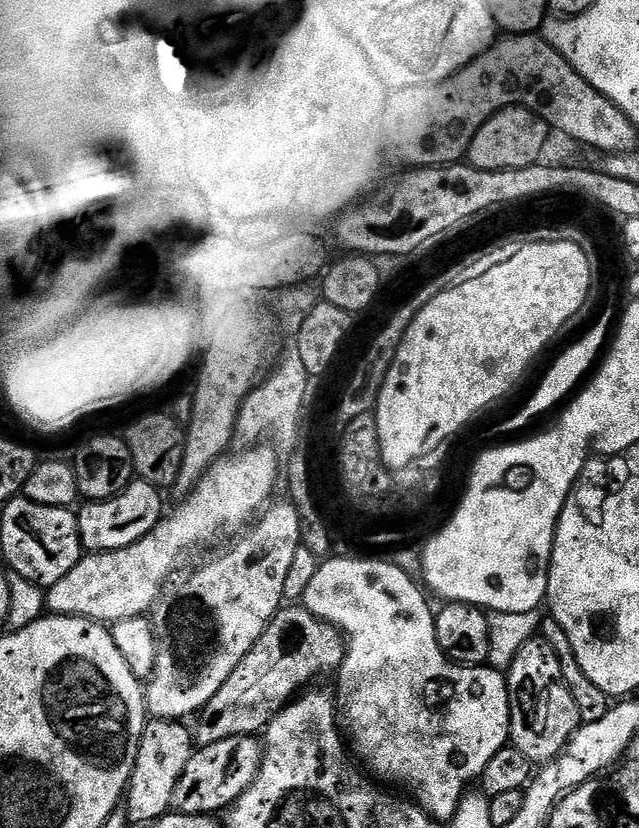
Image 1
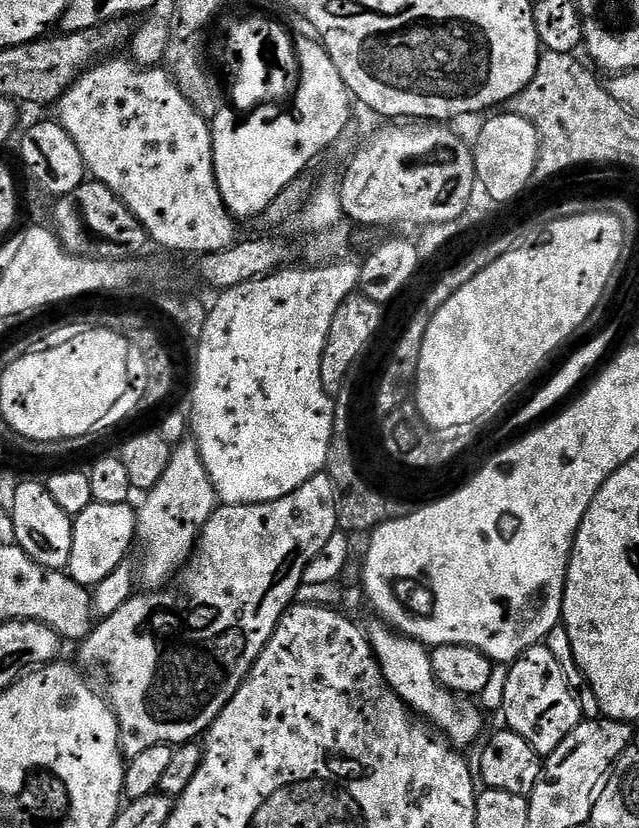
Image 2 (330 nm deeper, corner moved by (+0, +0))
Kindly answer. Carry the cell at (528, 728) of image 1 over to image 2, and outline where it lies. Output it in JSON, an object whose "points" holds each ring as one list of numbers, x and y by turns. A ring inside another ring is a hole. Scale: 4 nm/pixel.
{"points":[[547,643,527,648,508,668,506,698,502,717,509,729,517,732,533,750,546,758,580,725,582,713,577,693,568,685,569,673,560,665,560,659,548,649]]}

